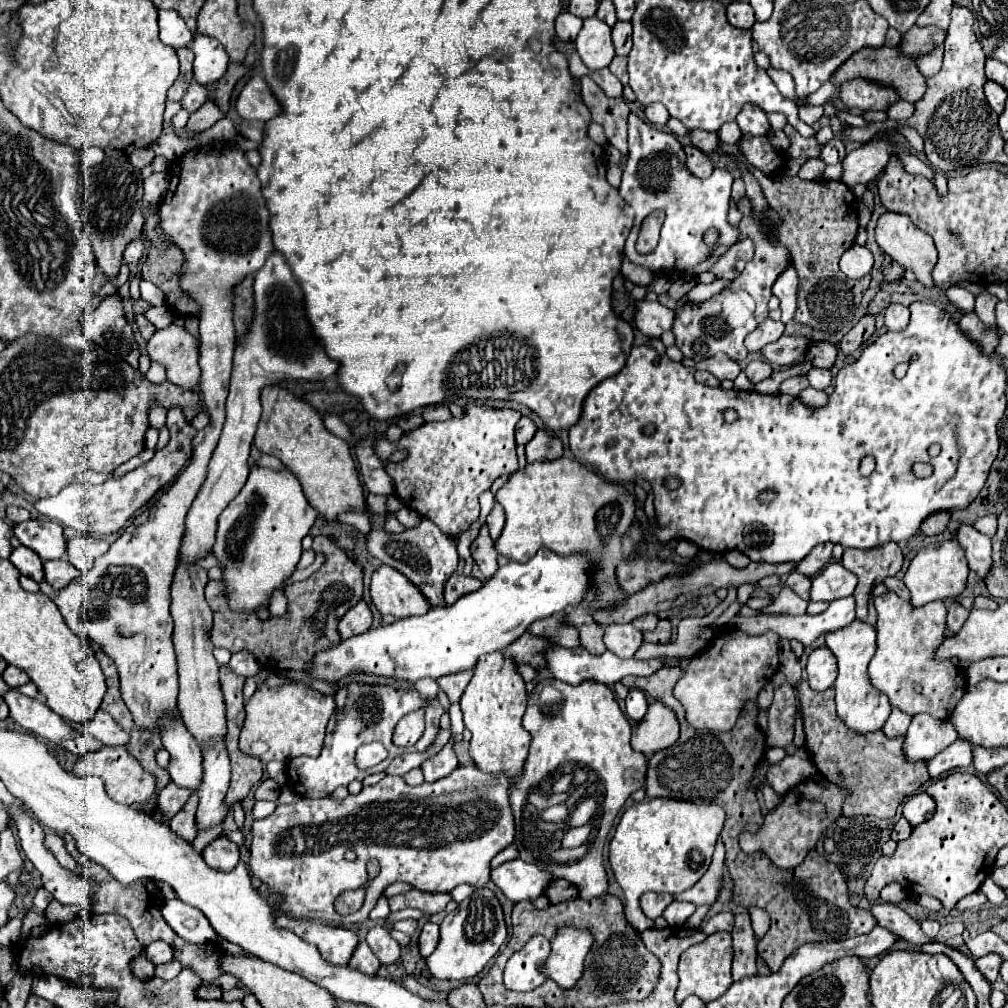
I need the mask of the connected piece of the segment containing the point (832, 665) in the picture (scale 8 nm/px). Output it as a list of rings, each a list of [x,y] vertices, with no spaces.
[[[823,646],[815,648],[807,660],[807,682],[813,690],[827,690],[837,678],[837,660],[833,652]]]

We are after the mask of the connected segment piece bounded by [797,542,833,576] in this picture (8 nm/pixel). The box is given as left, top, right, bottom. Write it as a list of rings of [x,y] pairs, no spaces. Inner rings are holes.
[[[831,542],[817,544],[817,546],[797,564],[797,570],[799,570],[801,574],[815,576],[815,574],[821,572],[823,566],[831,560],[831,552],[833,552],[833,544],[831,544]]]

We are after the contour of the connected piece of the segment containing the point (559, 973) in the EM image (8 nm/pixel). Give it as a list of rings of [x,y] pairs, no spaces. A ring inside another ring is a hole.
[[[563,928],[555,942],[551,942],[551,956],[545,962],[543,972],[555,980],[561,988],[571,988],[583,972],[583,960],[591,946],[591,934],[575,928]]]

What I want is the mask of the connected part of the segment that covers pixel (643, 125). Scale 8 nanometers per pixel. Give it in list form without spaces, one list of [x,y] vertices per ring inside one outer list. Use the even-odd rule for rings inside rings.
[[[631,114],[629,116],[629,158],[619,186],[621,196],[635,210],[635,226],[627,238],[625,256],[633,264],[647,268],[651,274],[695,278],[695,274],[691,272],[693,266],[707,260],[717,246],[729,248],[739,240],[739,228],[731,226],[727,220],[731,184],[733,184],[733,176],[725,168],[715,168],[709,178],[691,176],[689,168],[685,166],[683,144],[671,132],[659,130],[653,124],[641,120],[639,116]],[[653,210],[665,212],[661,240],[655,252],[639,254],[635,250],[635,242],[641,230],[641,222]],[[707,228],[717,228],[721,232],[717,246],[703,244],[703,232]]]

